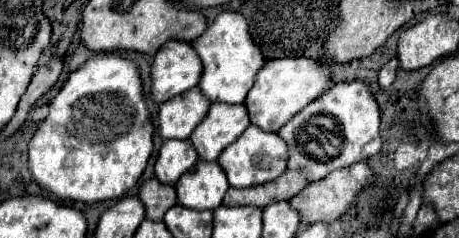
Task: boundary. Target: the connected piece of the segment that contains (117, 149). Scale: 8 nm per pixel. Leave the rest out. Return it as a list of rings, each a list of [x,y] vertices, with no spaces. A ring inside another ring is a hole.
[[[99,53],[71,73],[51,101],[47,119],[39,123],[39,129],[29,143],[29,169],[35,181],[55,197],[83,203],[119,199],[143,175],[153,153],[153,131],[137,63],[115,53]]]

